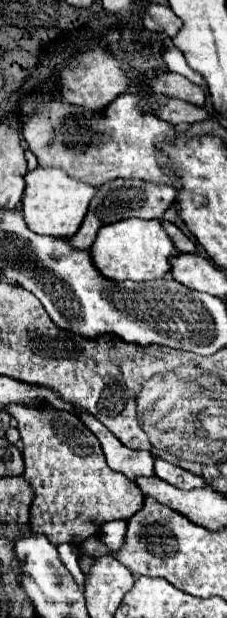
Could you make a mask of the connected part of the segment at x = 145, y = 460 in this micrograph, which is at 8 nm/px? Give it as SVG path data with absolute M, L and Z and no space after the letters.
M80 414L80 420L92 430L92 434L100 440L108 466L116 472L124 472L130 480L136 476L152 476L154 474L154 458L148 450L132 450L126 448L104 424L100 424L90 414Z

